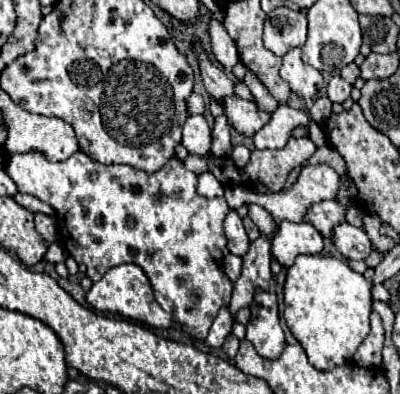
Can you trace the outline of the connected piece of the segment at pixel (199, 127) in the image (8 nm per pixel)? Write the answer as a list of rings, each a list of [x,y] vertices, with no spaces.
[[[189,115],[183,125],[185,149],[195,155],[207,155],[211,151],[211,127],[203,115]]]

